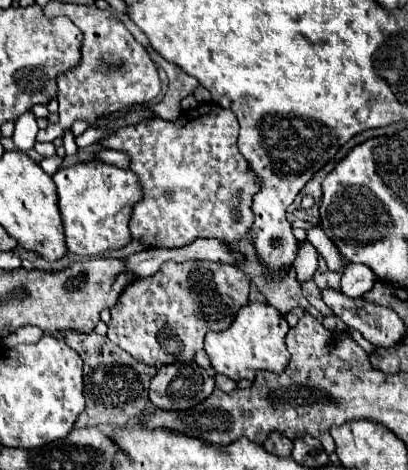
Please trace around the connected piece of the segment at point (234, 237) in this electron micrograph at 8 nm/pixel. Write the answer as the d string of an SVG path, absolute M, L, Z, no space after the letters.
M206 103L206 105L198 105L196 109L192 111L182 111L178 119L174 121L164 121L160 117L152 117L152 119L142 119L140 123L136 125L124 125L124 127L118 127L116 131L112 131L108 137L100 139L98 143L104 147L104 149L118 149L122 153L128 155L130 159L130 171L136 173L138 177L138 183L142 187L142 199L132 207L132 215L130 215L130 233L132 233L132 239L140 241L142 245L146 245L148 249L176 249L176 247L186 247L190 245L192 241L204 237L204 239L220 239L226 247L232 247L236 245L244 235L248 235L252 223L254 223L254 213L252 213L252 199L254 195L260 191L260 179L254 175L254 171L250 169L250 163L242 157L238 145L236 145L236 139L238 139L238 121L234 117L234 113L230 109L222 109L214 103Z

